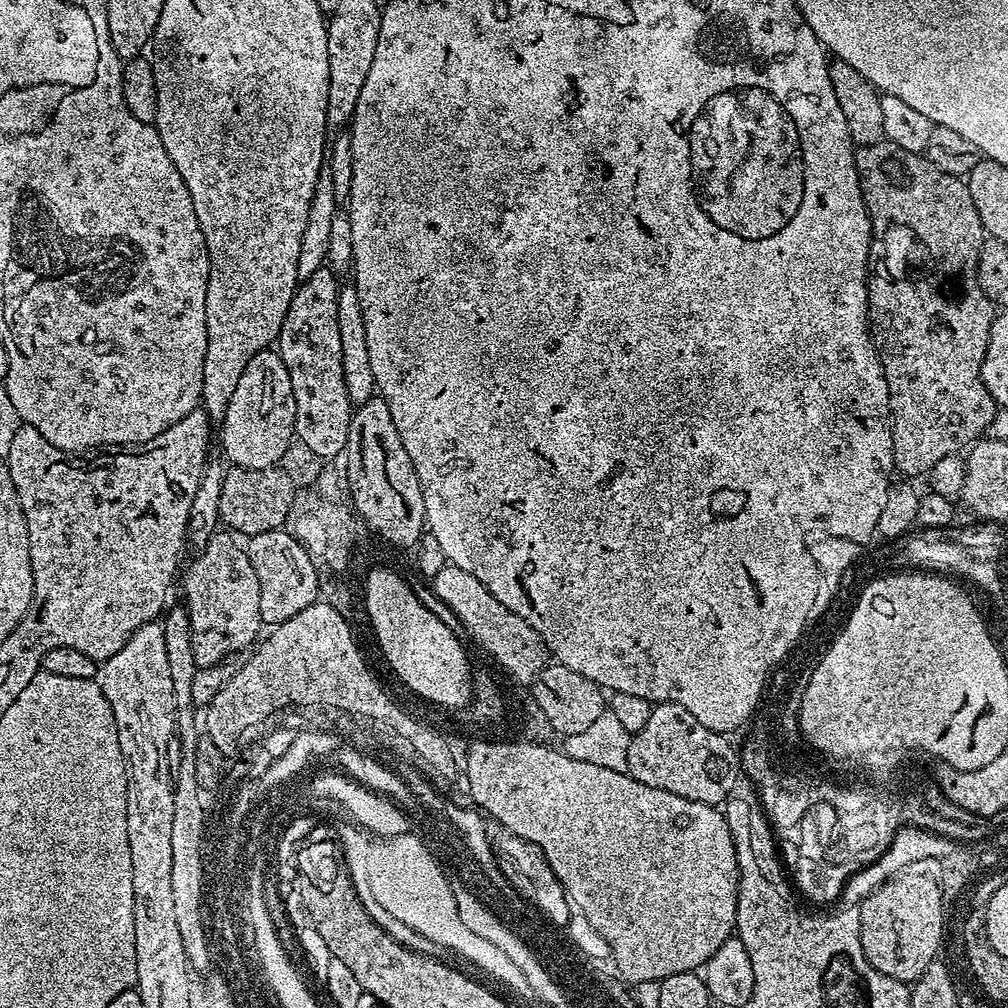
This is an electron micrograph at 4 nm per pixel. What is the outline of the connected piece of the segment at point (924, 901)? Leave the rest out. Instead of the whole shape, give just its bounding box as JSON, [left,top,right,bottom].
[859,870,944,982]

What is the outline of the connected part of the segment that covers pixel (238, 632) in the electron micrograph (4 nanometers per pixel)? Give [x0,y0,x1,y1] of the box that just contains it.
[182,531,262,668]

